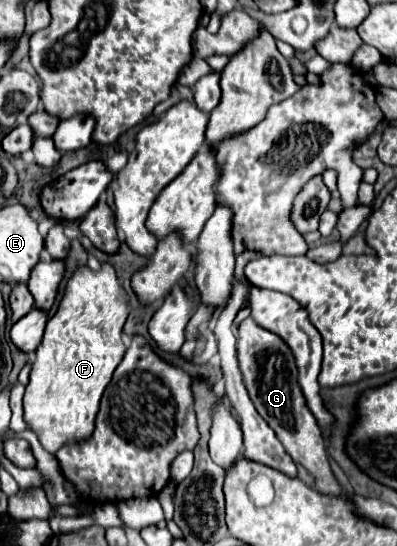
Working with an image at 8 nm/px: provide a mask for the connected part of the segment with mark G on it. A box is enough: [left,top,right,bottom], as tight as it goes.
[238,317,344,495]

